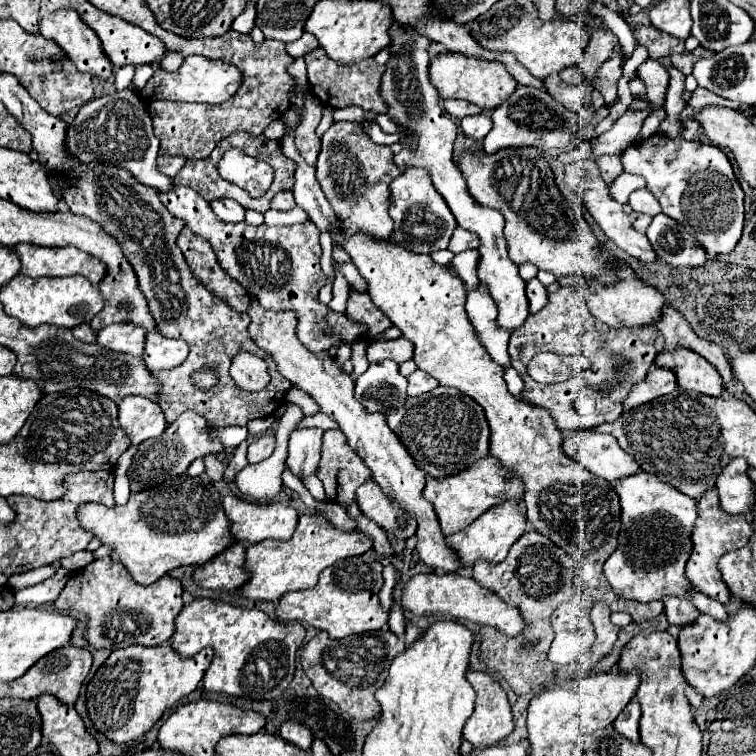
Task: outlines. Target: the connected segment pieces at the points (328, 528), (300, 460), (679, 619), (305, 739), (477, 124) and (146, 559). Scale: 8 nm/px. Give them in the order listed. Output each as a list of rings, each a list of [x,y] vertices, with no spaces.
[[[303,514],[299,516],[295,534],[289,540],[267,540],[251,544],[247,548],[245,570],[251,572],[251,578],[243,588],[239,588],[239,594],[253,600],[279,600],[285,592],[313,588],[321,570],[335,564],[337,560],[365,554],[371,548],[373,540],[367,534],[357,530],[339,530],[323,514]]]
[[[301,428],[295,430],[289,438],[287,466],[295,476],[311,476],[319,468],[321,458],[321,436],[319,428]]]
[[[665,598],[665,616],[671,626],[685,626],[699,618],[699,610],[695,610],[693,602],[687,598]]]
[[[287,720],[285,724],[281,724],[279,728],[279,736],[285,738],[287,742],[303,748],[303,750],[311,750],[311,742],[313,742],[313,734],[311,730],[307,730],[307,726],[303,726],[301,722],[291,722]]]
[[[481,112],[481,114],[467,116],[467,118],[461,120],[461,128],[463,128],[465,136],[469,136],[469,138],[473,138],[477,142],[481,142],[489,134],[491,126],[493,126],[493,122],[491,122],[489,112]]]
[[[189,474],[167,480],[157,490],[151,488],[131,494],[125,506],[107,508],[101,504],[85,504],[79,508],[79,522],[85,530],[91,530],[97,538],[101,538],[103,544],[113,546],[113,552],[119,554],[119,560],[139,584],[153,584],[179,566],[201,566],[235,542],[235,536],[231,534],[231,522],[223,512],[217,488],[207,478],[193,478]]]

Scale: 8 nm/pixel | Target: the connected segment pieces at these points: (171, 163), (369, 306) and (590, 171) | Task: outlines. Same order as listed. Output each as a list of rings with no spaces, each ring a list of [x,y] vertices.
[[[159,156],[157,158],[157,166],[159,166],[159,172],[173,178],[185,164],[185,156]]]
[[[349,292],[347,318],[351,318],[351,322],[363,322],[363,326],[367,326],[365,336],[373,340],[381,340],[383,332],[391,328],[391,320],[371,302],[371,296],[367,292]]]
[[[581,160],[567,166],[567,176],[565,176],[567,184],[571,190],[583,190],[583,202],[585,206],[589,208],[591,216],[595,218],[595,222],[601,226],[601,230],[621,248],[625,250],[627,254],[631,254],[633,258],[641,260],[641,262],[655,262],[657,260],[657,254],[655,250],[651,248],[649,244],[649,238],[641,232],[637,232],[635,228],[631,230],[631,220],[629,216],[623,212],[623,206],[619,202],[615,202],[609,194],[609,188],[607,184],[603,182],[603,178],[599,176],[599,168],[597,168],[596,162],[593,160]]]

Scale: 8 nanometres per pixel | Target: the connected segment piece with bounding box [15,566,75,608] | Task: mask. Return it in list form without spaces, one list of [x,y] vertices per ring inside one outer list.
[[[59,566],[57,572],[49,580],[41,582],[41,584],[35,584],[35,586],[29,586],[29,588],[23,588],[23,590],[17,590],[15,592],[17,608],[25,608],[27,604],[41,606],[41,604],[55,602],[59,598],[59,594],[61,594],[63,586],[69,582],[71,574],[75,574],[75,572],[69,572],[69,570]]]

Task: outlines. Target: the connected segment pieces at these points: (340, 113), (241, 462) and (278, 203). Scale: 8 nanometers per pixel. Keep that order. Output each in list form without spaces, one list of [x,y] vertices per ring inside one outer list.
[[[351,106],[345,109],[335,109],[333,111],[333,118],[335,122],[349,121],[349,122],[363,122],[364,112],[357,106]]]
[[[243,442],[243,444],[241,444],[237,450],[235,450],[235,454],[233,454],[233,460],[231,460],[231,464],[227,466],[223,480],[233,480],[233,478],[235,478],[235,474],[247,466],[245,452],[247,452],[247,442]]]
[[[279,192],[273,198],[273,210],[291,210],[293,206],[295,206],[295,200],[291,192]]]

